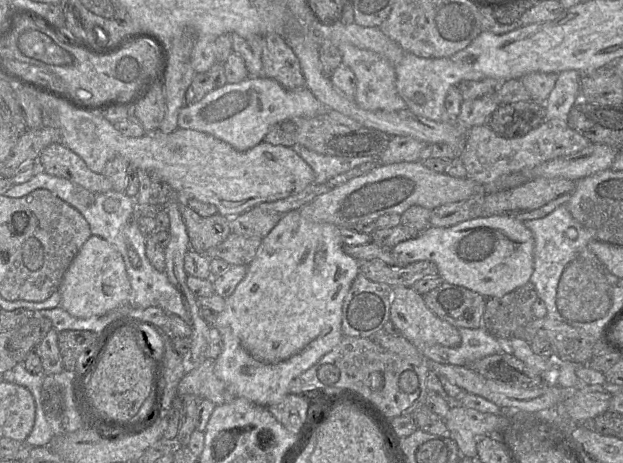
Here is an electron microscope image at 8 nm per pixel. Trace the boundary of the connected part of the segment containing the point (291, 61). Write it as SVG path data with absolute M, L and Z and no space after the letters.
M282 34L264 36L262 76L276 80L284 88L305 87L300 62Z

